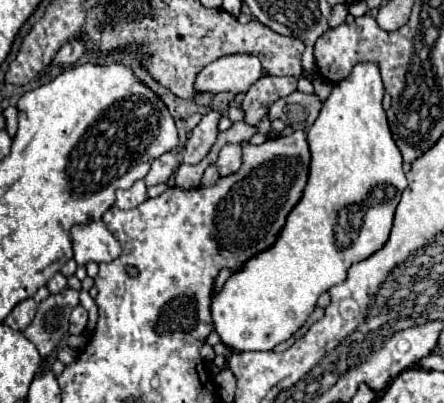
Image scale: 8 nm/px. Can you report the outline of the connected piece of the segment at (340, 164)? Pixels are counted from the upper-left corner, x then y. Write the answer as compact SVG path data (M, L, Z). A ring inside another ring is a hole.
M359 63L351 75L339 81L327 97L317 121L307 129L311 151L309 179L299 203L287 215L275 243L247 259L231 273L223 289L211 297L211 317L221 341L239 351L271 351L297 333L317 307L321 293L347 279L353 263L377 253L389 239L393 215L401 193L407 187L401 169L401 153L391 137L391 129L381 105L385 87L375 63Z

